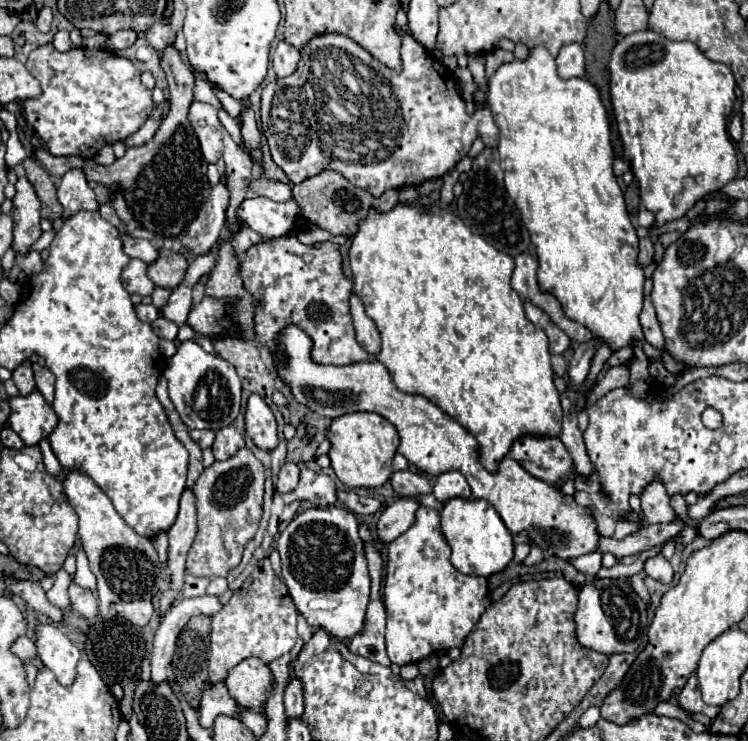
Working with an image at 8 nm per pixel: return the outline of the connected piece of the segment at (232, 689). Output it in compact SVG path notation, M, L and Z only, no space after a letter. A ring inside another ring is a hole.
M248 658L228 672L224 684L240 708L260 710L272 688L272 674L262 660Z

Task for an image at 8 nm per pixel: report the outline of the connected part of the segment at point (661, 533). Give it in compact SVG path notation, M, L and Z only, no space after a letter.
M678 520L678 522L672 522L672 524L650 524L650 526L642 528L640 532L630 534L630 536L622 538L622 540L600 536L598 550L602 554L610 552L620 560L624 556L634 556L634 554L646 552L646 550L650 550L654 546L660 546L668 538L674 538L682 528L684 528L684 524Z

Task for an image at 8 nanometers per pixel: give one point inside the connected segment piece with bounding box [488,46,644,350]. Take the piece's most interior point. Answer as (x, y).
(556, 155)

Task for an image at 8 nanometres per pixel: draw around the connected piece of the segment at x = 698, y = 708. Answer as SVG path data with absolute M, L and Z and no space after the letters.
M694 674L688 678L686 686L684 686L682 692L678 694L678 702L680 702L680 706L682 706L686 712L690 712L690 714L702 712L702 714L710 716L712 720L714 720L714 718L718 716L718 712L720 712L718 706L708 706L708 704L704 704L704 700L702 700L702 696L700 696L700 690L698 690L698 680L696 680Z

